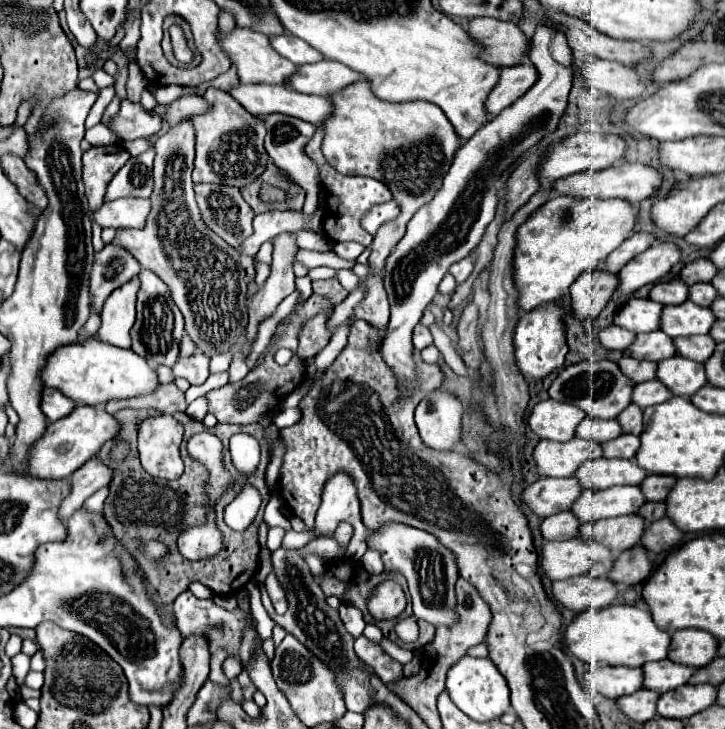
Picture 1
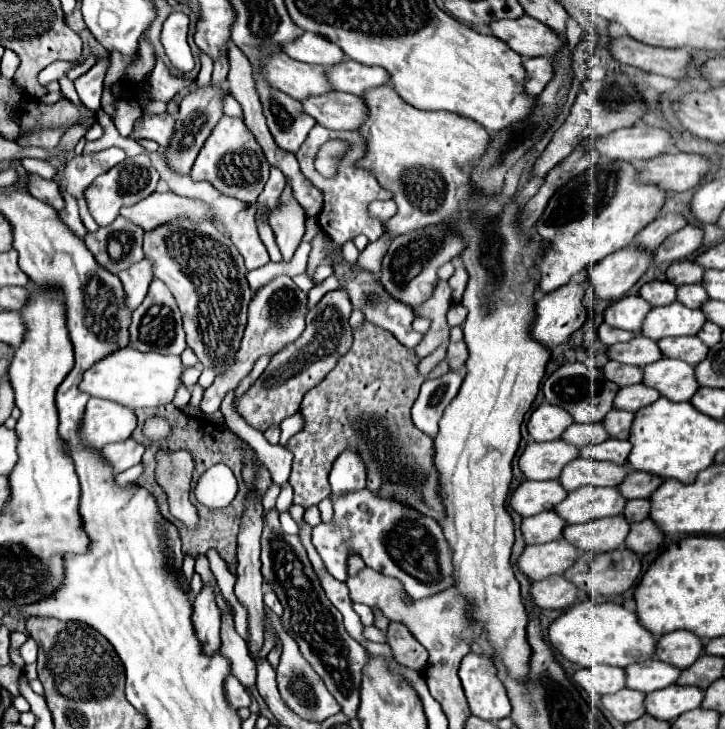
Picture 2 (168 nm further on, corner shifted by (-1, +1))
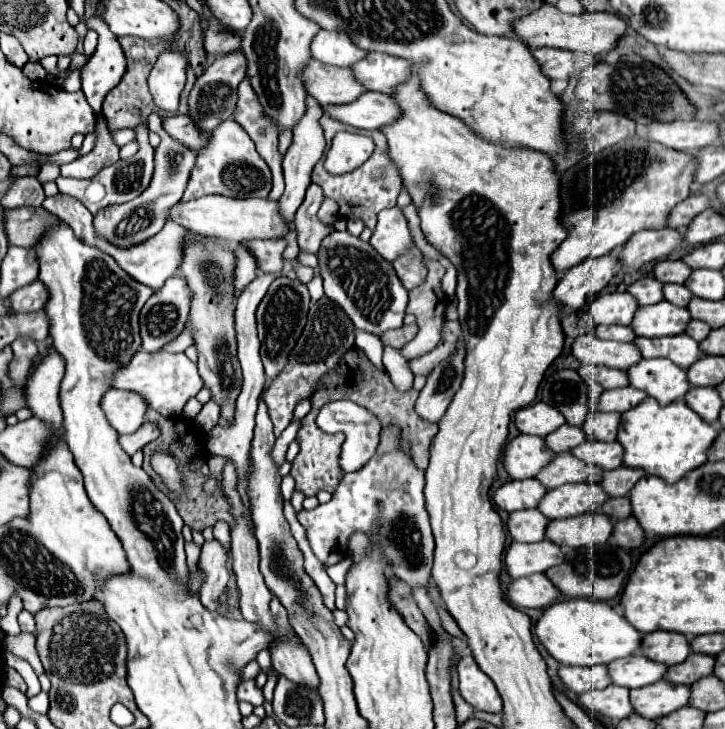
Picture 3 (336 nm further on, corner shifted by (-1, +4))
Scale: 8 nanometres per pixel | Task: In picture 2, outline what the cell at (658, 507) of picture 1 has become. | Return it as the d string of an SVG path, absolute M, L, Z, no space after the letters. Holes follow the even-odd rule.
M645 499L629 501L629 503L625 505L623 515L625 515L631 523L637 523L637 521L647 519L647 517L649 517L649 501L645 501Z

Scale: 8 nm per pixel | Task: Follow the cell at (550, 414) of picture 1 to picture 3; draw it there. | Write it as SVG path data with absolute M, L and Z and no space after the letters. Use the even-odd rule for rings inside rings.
M535 402L527 408L521 408L515 414L515 426L519 428L521 434L535 434L543 438L563 424L565 424L563 414L553 406L547 406L545 402Z

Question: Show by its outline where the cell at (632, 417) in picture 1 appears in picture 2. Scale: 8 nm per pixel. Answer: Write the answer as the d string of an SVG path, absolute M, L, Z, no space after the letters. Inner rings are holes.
M613 409L605 415L605 429L609 433L609 437L615 439L629 439L629 431L631 431L631 423L633 423L633 413L631 411L623 411L623 409Z

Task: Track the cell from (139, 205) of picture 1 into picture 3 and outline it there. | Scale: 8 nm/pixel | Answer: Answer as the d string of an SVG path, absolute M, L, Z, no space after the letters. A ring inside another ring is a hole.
M203 196L191 202L179 202L169 210L169 218L179 222L181 226L203 234L211 238L221 240L235 240L235 242L249 242L249 240L273 240L289 234L293 226L287 226L283 222L283 216L279 214L279 202L269 202L261 198L247 198L247 200L235 200L227 196Z

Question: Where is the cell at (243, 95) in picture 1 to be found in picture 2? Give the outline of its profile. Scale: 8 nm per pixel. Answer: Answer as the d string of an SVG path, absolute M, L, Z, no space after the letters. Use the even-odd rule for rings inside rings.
M323 93L319 97L309 97L303 99L303 111L311 115L319 125L327 129L357 129L365 117L367 117L367 107L361 97L351 95L351 93Z

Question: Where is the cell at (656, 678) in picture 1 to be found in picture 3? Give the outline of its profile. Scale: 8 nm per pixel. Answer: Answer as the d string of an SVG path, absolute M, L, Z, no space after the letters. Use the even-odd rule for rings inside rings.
M631 654L627 658L619 658L607 664L611 684L625 688L641 688L653 682L659 682L667 670L667 666L645 658L643 654Z

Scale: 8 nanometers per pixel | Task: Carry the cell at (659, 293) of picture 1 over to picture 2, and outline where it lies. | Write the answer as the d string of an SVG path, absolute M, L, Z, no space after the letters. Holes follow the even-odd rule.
M651 281L641 287L639 295L653 307L671 305L673 301L677 301L677 287L667 281Z

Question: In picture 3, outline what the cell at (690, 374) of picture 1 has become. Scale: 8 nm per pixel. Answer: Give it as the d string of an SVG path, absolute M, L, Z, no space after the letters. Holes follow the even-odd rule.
M667 358L643 360L627 370L629 384L655 398L659 406L667 406L677 398L683 398L689 390L687 374Z

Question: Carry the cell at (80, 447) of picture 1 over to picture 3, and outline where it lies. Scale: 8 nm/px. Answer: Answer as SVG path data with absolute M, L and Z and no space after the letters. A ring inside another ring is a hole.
M111 388L103 396L101 408L119 434L131 434L145 422L145 412L149 406L143 402L143 398L139 398L139 394Z

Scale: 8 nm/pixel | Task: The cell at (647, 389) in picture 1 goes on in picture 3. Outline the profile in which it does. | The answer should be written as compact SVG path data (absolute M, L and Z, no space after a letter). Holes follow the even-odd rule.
M633 386L615 388L615 390L605 390L605 392L599 396L597 410L623 414L625 410L631 410L633 406L637 406L639 402L643 402L645 398L647 398L647 394L641 392L641 390L635 390Z

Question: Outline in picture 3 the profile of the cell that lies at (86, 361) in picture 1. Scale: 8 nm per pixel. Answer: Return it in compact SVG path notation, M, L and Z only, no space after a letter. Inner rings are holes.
M137 352L131 362L115 374L113 388L131 390L145 398L145 402L157 410L165 418L179 418L183 406L189 398L197 396L203 388L203 380L197 372L197 364L191 362L185 354L171 354L171 352Z

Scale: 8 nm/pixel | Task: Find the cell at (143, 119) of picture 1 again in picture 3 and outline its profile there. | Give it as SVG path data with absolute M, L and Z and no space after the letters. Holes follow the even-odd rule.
M169 116L163 120L163 128L169 132L171 138L183 142L185 146L193 148L193 150L201 150L207 142L211 134L199 134L199 126L195 126L195 122L191 122L191 118L185 116Z

